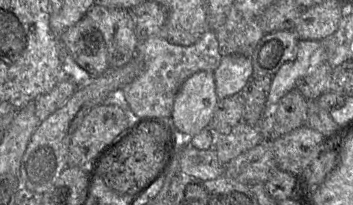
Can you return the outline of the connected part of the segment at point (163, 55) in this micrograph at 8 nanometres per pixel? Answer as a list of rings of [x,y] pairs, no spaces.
[[[211,29],[190,46],[172,44],[161,36],[151,36],[139,43],[138,53],[143,57],[145,70],[118,93],[119,103],[126,107],[132,118],[171,120],[175,97],[182,85],[196,72],[214,72],[222,60],[216,33]]]

